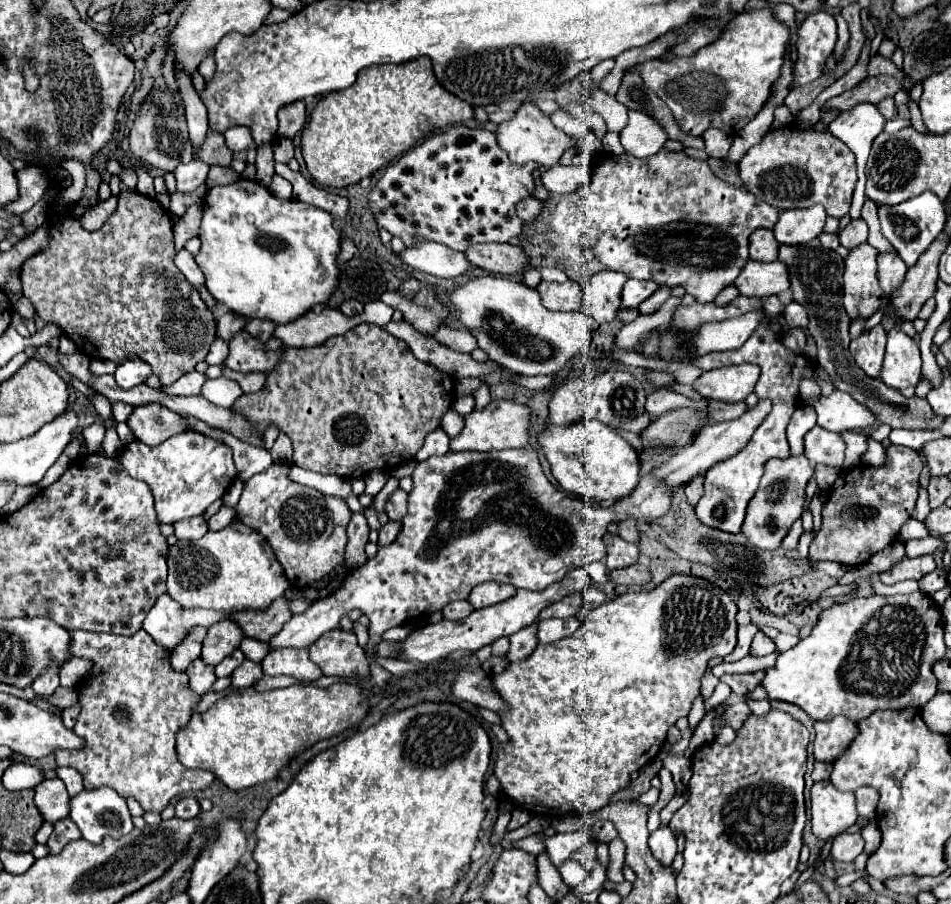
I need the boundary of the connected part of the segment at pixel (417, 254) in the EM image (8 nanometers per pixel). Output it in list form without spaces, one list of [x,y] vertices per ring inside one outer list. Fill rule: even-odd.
[[[415,242],[399,254],[401,262],[421,272],[439,278],[457,278],[469,270],[469,260],[463,252],[451,250],[439,242]]]

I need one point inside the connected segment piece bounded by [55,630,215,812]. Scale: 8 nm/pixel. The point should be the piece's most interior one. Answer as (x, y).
(132, 703)

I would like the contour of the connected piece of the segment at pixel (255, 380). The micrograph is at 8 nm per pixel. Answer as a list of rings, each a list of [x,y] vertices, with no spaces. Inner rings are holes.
[[[227,366],[223,368],[223,376],[229,378],[229,380],[235,380],[235,382],[241,386],[241,390],[243,390],[245,394],[261,390],[263,384],[265,384],[265,378],[267,378],[265,372],[249,372],[249,374],[241,374],[241,372],[235,372],[235,370],[227,368]]]

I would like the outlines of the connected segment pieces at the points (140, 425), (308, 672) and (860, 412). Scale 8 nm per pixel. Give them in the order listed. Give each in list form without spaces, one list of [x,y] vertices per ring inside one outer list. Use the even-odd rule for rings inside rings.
[[[161,404],[137,406],[127,420],[127,426],[135,434],[135,438],[145,442],[147,446],[157,446],[169,436],[189,430],[189,424],[183,416],[167,410]]]
[[[281,648],[281,650],[269,652],[263,658],[261,668],[269,676],[287,674],[303,682],[313,682],[321,676],[319,666],[311,662],[307,650],[297,650],[297,648]]]
[[[835,390],[829,396],[817,396],[813,402],[799,400],[799,404],[807,404],[817,412],[817,424],[831,432],[845,432],[845,430],[867,430],[871,428],[877,418],[871,410],[865,410],[859,402],[855,402],[849,394]]]

